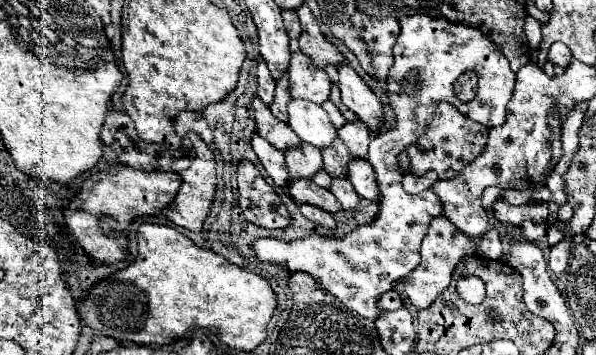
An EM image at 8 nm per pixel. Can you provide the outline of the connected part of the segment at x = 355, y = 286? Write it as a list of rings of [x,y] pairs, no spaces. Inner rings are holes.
[[[402,17],[400,35],[394,45],[394,65],[390,67],[386,79],[390,105],[396,113],[396,127],[372,137],[368,153],[368,161],[374,167],[380,185],[382,213],[376,215],[370,225],[356,227],[344,239],[322,235],[310,235],[294,243],[282,243],[270,237],[258,239],[254,243],[256,257],[266,263],[276,263],[288,271],[304,271],[312,275],[348,309],[370,321],[376,321],[384,313],[378,309],[378,299],[390,291],[398,279],[414,271],[420,259],[420,243],[428,231],[428,225],[442,211],[442,203],[438,203],[438,197],[432,189],[418,195],[410,195],[402,189],[404,171],[398,165],[398,155],[424,135],[440,101],[448,101],[460,109],[462,115],[488,129],[502,125],[514,79],[516,75],[510,69],[508,59],[502,55],[500,47],[494,41],[482,35],[482,31],[450,23],[444,17]],[[468,69],[474,69],[478,73],[478,93],[474,101],[462,103],[454,95],[452,85],[460,73]]]

